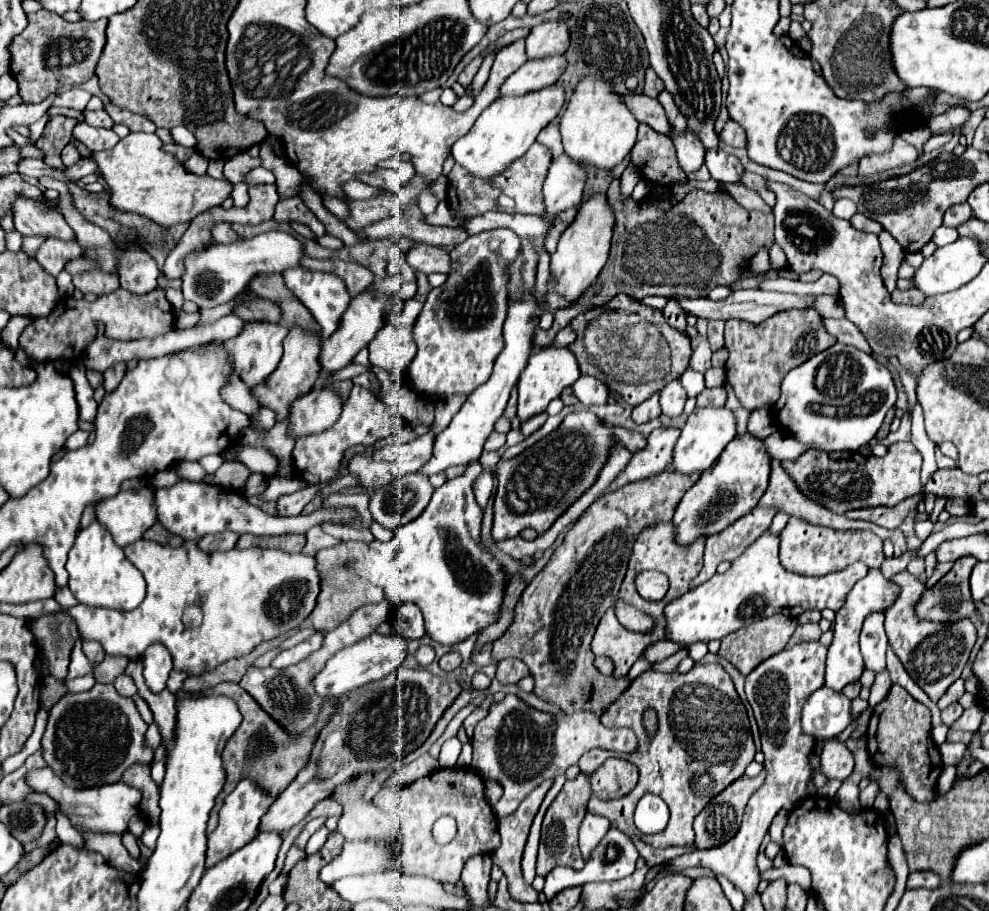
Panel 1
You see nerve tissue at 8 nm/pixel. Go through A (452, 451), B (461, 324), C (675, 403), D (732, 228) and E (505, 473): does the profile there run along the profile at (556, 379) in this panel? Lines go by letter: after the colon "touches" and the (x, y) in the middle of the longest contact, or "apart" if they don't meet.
A: touches (524, 368)
B: apart
C: apart
D: touches (543, 348)
E: apart

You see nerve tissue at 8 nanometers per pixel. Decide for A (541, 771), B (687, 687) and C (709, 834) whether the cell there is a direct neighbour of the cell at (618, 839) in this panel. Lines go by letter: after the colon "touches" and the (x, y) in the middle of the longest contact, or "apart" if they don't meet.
A: apart
B: touches (621, 831)
C: apart

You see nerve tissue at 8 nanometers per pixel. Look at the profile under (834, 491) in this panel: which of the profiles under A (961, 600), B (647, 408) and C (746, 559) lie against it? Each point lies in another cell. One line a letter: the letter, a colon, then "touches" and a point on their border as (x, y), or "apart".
A: apart
B: apart
C: apart

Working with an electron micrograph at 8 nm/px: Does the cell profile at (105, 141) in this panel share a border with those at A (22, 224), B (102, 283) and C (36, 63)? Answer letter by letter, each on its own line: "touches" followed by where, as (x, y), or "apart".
A: apart
B: apart
C: apart

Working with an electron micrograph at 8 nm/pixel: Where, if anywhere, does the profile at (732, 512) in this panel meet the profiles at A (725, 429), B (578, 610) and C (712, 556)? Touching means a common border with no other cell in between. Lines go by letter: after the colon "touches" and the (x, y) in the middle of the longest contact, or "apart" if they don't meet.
A: touches (718, 455)
B: touches (684, 495)
C: touches (732, 523)

